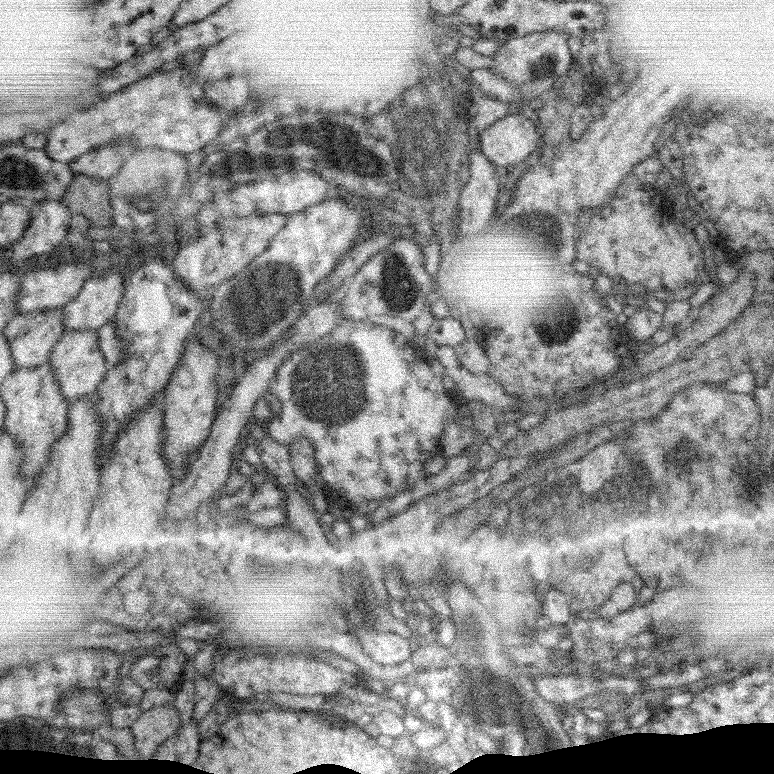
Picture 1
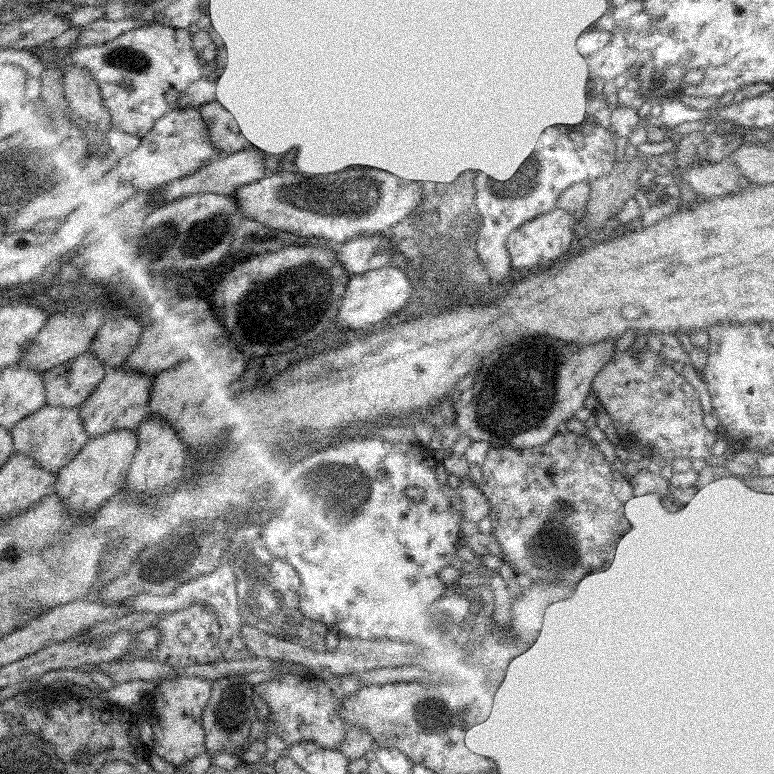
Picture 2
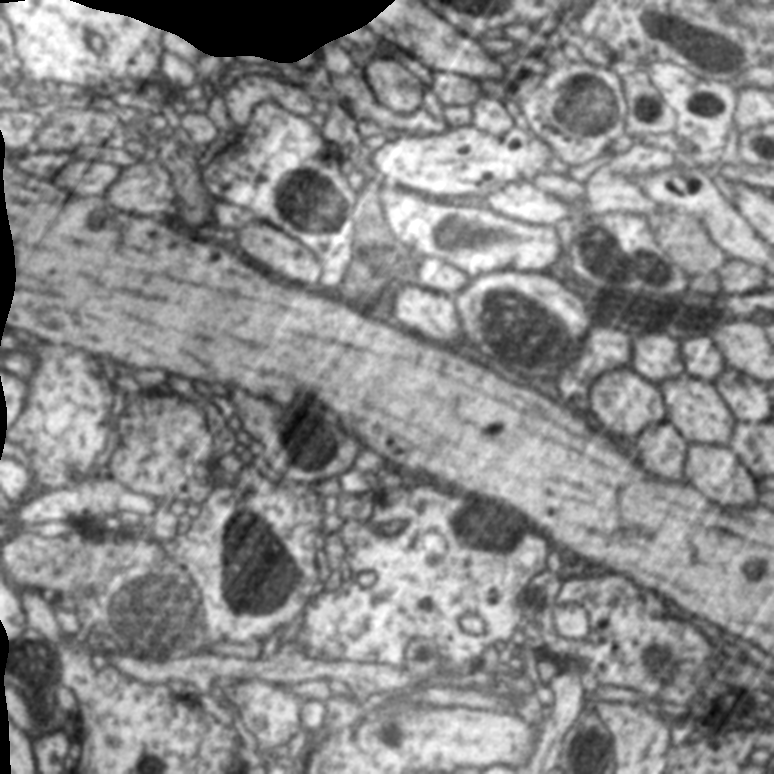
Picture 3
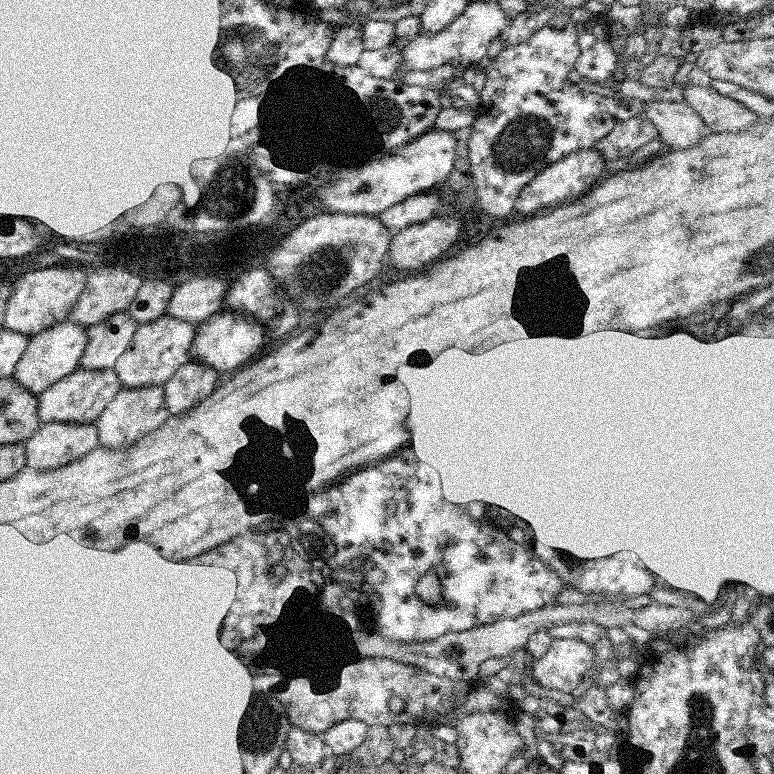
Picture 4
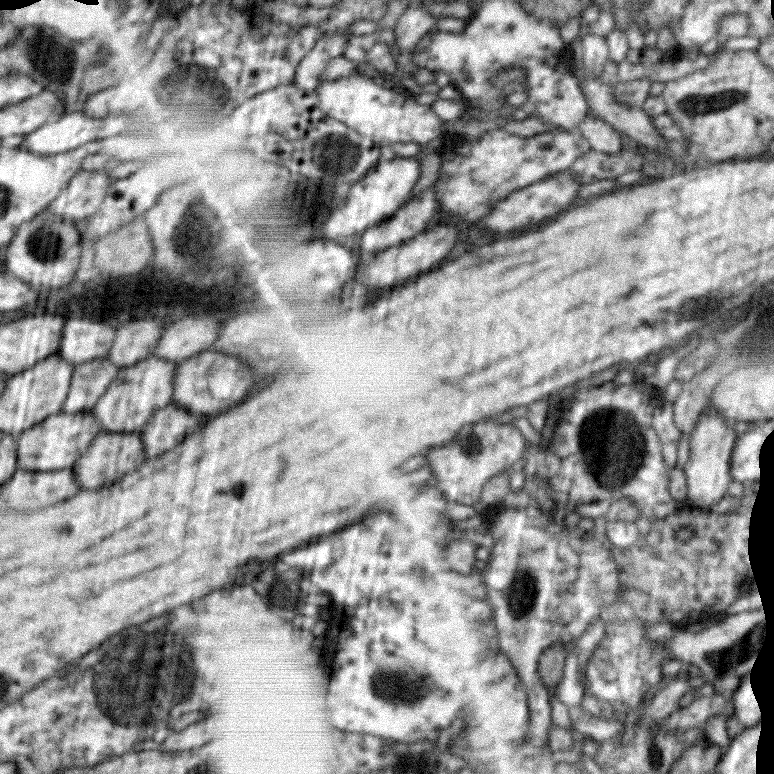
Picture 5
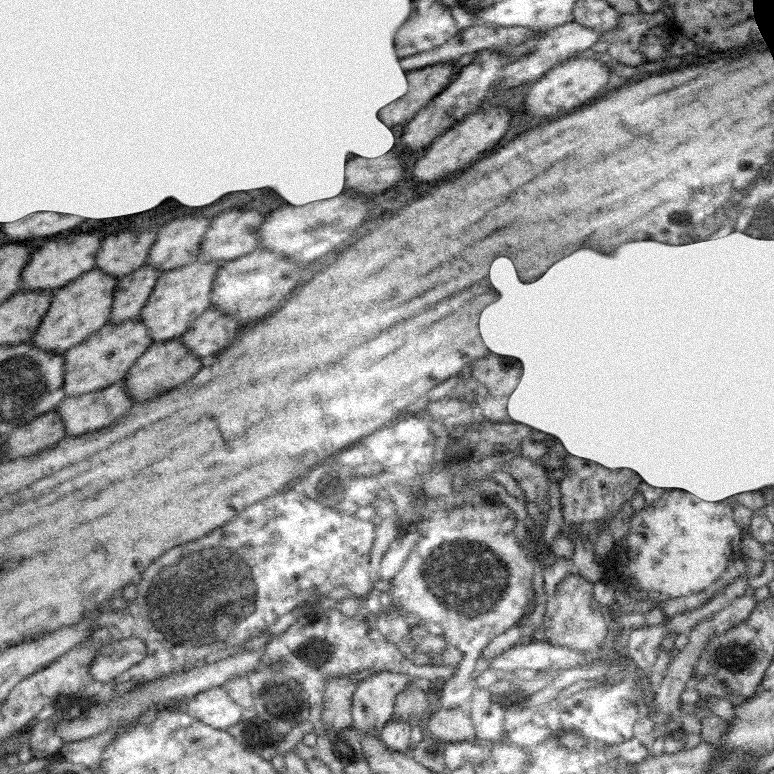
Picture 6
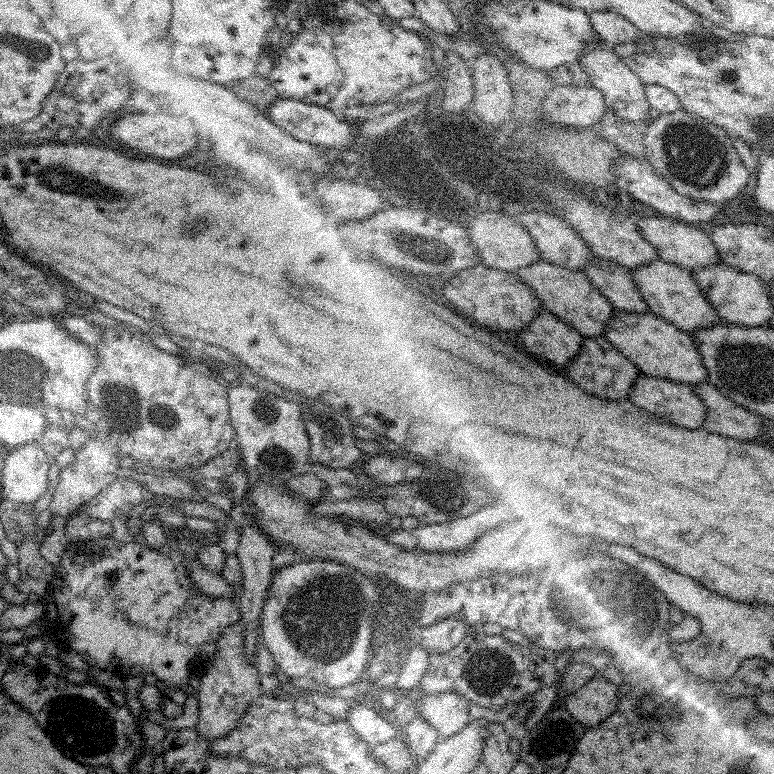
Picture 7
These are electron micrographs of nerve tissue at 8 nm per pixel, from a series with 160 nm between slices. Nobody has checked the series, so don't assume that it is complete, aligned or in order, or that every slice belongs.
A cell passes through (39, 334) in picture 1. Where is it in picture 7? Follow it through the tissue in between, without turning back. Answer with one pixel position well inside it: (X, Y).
(614, 282)

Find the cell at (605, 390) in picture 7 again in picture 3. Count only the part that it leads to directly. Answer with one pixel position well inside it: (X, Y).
(713, 470)

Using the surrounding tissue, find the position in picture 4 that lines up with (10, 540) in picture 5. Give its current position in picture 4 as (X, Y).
(47, 483)

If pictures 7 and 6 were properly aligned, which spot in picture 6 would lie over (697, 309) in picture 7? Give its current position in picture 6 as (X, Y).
(76, 309)

